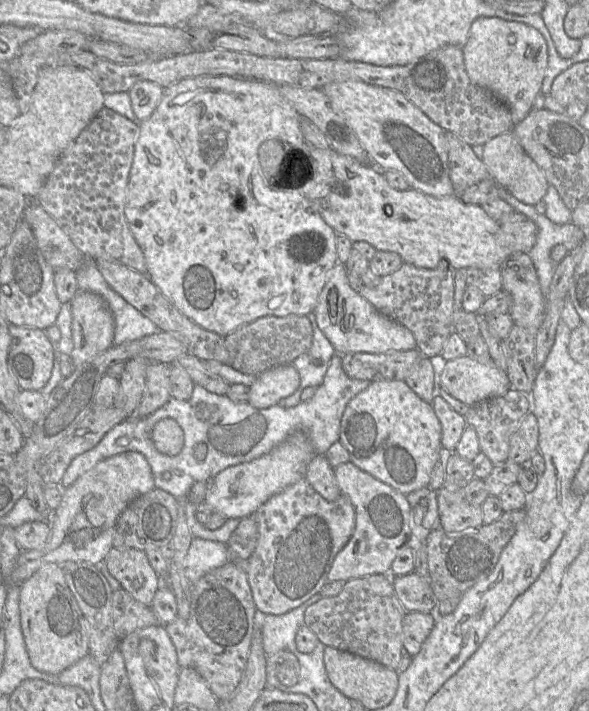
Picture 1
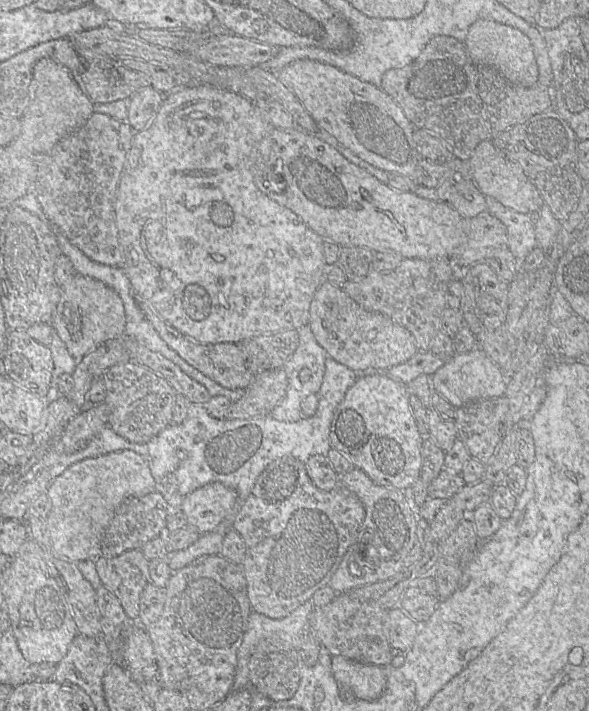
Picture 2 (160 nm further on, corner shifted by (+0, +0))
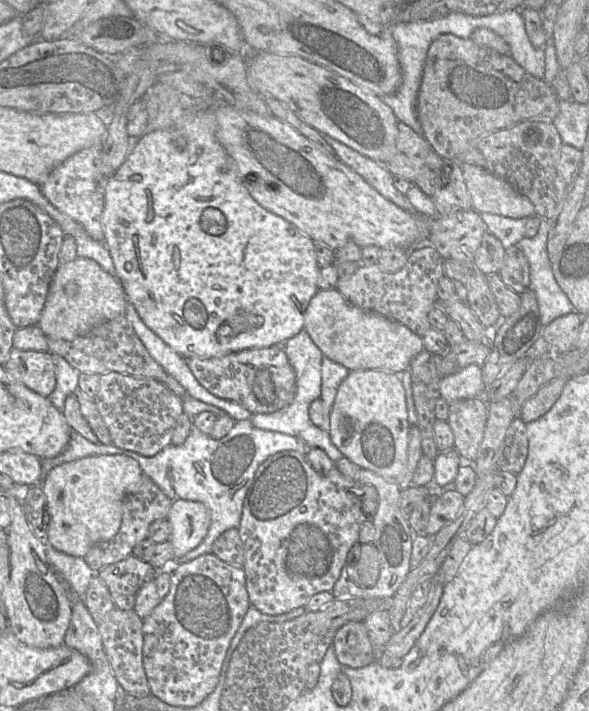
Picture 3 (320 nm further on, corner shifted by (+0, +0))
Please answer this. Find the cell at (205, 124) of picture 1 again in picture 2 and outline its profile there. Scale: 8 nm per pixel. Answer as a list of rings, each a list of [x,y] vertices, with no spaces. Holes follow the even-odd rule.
[[[200,84],[166,94],[148,127],[134,133],[118,184],[115,205],[119,242],[124,254],[122,267],[130,279],[134,293],[147,299],[167,322],[197,342],[240,343],[249,337],[289,331],[307,325],[313,296],[325,280],[329,268],[323,253],[325,240],[311,230],[292,210],[261,192],[254,182],[251,173],[251,155],[270,129],[271,126],[256,101],[223,88]]]

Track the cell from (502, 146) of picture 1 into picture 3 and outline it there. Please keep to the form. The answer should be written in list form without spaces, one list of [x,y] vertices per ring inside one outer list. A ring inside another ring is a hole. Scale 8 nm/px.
[[[462,164],[462,170],[473,209],[478,213],[513,219],[530,218],[535,215],[532,202],[507,181],[472,164]]]

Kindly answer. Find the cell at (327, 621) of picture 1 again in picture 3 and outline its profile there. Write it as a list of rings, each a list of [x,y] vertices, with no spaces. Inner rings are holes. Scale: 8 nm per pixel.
[[[362,621],[349,622],[340,627],[332,645],[342,667],[361,668],[375,661],[373,645]]]

